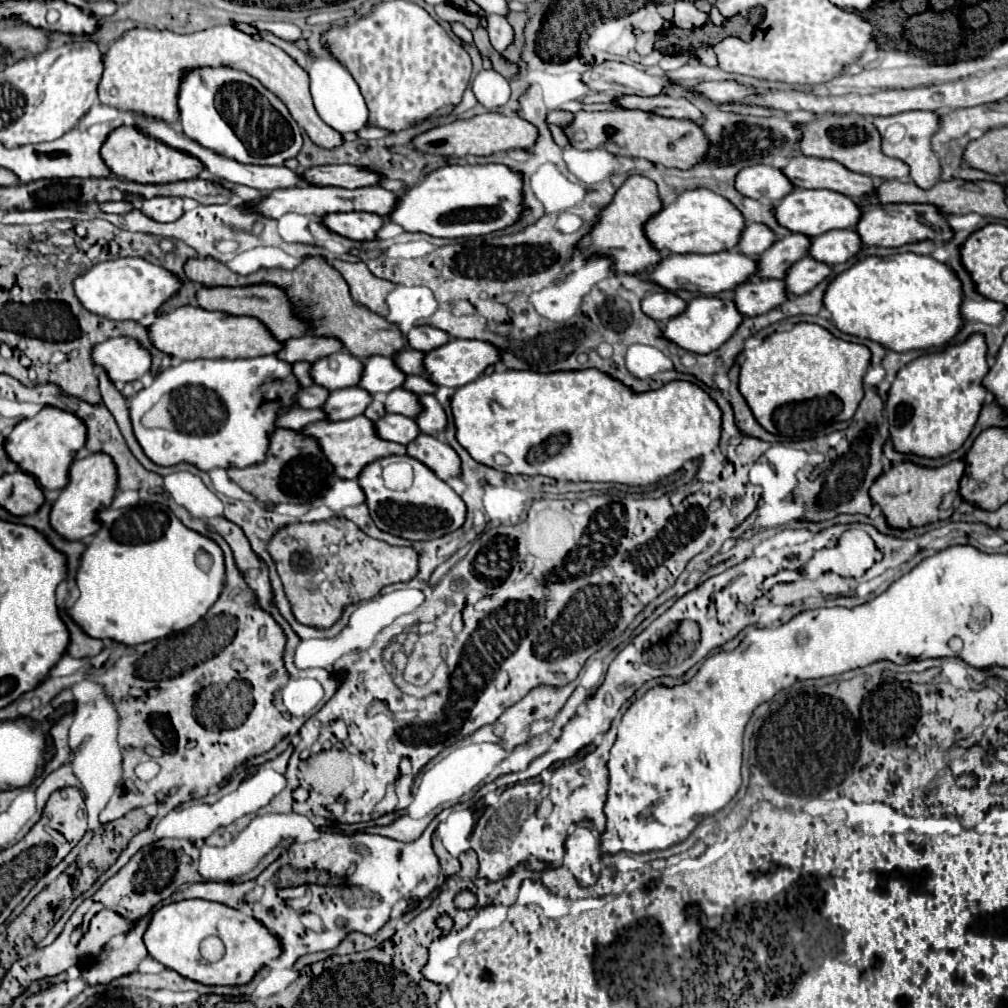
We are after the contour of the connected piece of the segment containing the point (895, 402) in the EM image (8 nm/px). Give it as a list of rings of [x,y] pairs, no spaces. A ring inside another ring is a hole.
[[[973,333],[959,345],[925,353],[907,363],[897,373],[887,401],[889,433],[895,449],[921,457],[943,457],[957,451],[973,431],[987,397],[983,387],[987,371],[987,343],[981,333]]]

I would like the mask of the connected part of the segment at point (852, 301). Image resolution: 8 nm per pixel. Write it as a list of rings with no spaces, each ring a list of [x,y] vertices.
[[[915,253],[865,257],[851,265],[847,271],[839,273],[829,283],[823,295],[823,307],[831,313],[831,321],[841,333],[871,339],[897,353],[945,345],[963,325],[959,305],[961,305],[961,283],[955,277],[955,273],[945,263],[939,263],[929,255]]]

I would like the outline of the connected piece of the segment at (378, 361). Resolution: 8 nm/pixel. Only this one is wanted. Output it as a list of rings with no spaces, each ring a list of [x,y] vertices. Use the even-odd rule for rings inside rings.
[[[373,355],[363,361],[363,373],[361,373],[361,381],[357,387],[365,389],[371,395],[389,393],[389,391],[401,387],[403,379],[405,379],[405,373],[401,373],[395,367],[393,359]]]

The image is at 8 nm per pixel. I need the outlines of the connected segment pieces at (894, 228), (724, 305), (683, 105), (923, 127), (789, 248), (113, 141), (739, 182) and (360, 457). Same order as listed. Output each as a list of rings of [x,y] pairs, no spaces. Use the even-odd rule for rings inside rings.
[[[891,203],[891,205],[879,205],[873,209],[863,209],[855,231],[865,247],[901,247],[905,243],[923,241],[923,239],[939,239],[949,241],[951,229],[945,221],[945,215],[939,213],[933,205],[909,205],[909,203]]]
[[[699,295],[687,303],[683,313],[679,313],[667,321],[661,335],[685,351],[705,355],[705,353],[713,353],[717,347],[721,347],[735,333],[741,319],[743,319],[743,315],[735,309],[731,299],[723,301],[717,297]]]
[[[623,95],[613,101],[617,107],[623,109],[641,109],[651,111],[661,117],[675,117],[675,119],[691,119],[697,121],[701,117],[701,111],[691,105],[685,97],[669,97],[669,95],[657,95],[657,97],[637,97],[637,95]]]
[[[907,111],[907,113],[899,113],[891,117],[873,117],[873,125],[877,127],[881,135],[881,151],[889,157],[895,157],[907,163],[909,177],[917,187],[929,189],[937,183],[941,175],[941,167],[939,167],[939,159],[935,157],[931,149],[931,135],[939,127],[939,115],[931,111]],[[889,139],[897,139],[897,141],[889,141]]]
[[[789,235],[783,239],[777,239],[765,253],[755,257],[757,263],[757,279],[783,279],[785,271],[807,255],[809,249],[809,237],[805,235]]]
[[[135,127],[115,129],[105,141],[105,145],[101,147],[101,157],[117,177],[123,177],[135,183],[173,183],[183,179],[195,179],[203,171],[203,165],[199,159],[185,155],[177,149],[171,149],[157,139],[151,139],[139,133]]]
[[[751,165],[741,169],[737,173],[735,187],[741,195],[749,199],[771,199],[771,201],[779,201],[789,191],[793,191],[793,185],[789,183],[789,179],[785,179],[781,169],[767,165]]]
[[[357,415],[353,419],[337,421],[337,423],[317,421],[317,423],[307,425],[305,429],[301,429],[301,433],[305,437],[311,437],[311,439],[317,441],[325,459],[329,459],[329,463],[333,465],[335,475],[339,475],[341,479],[357,479],[359,471],[375,459],[381,459],[381,457],[387,457],[387,455],[405,455],[405,445],[379,439],[373,423],[365,415]]]

